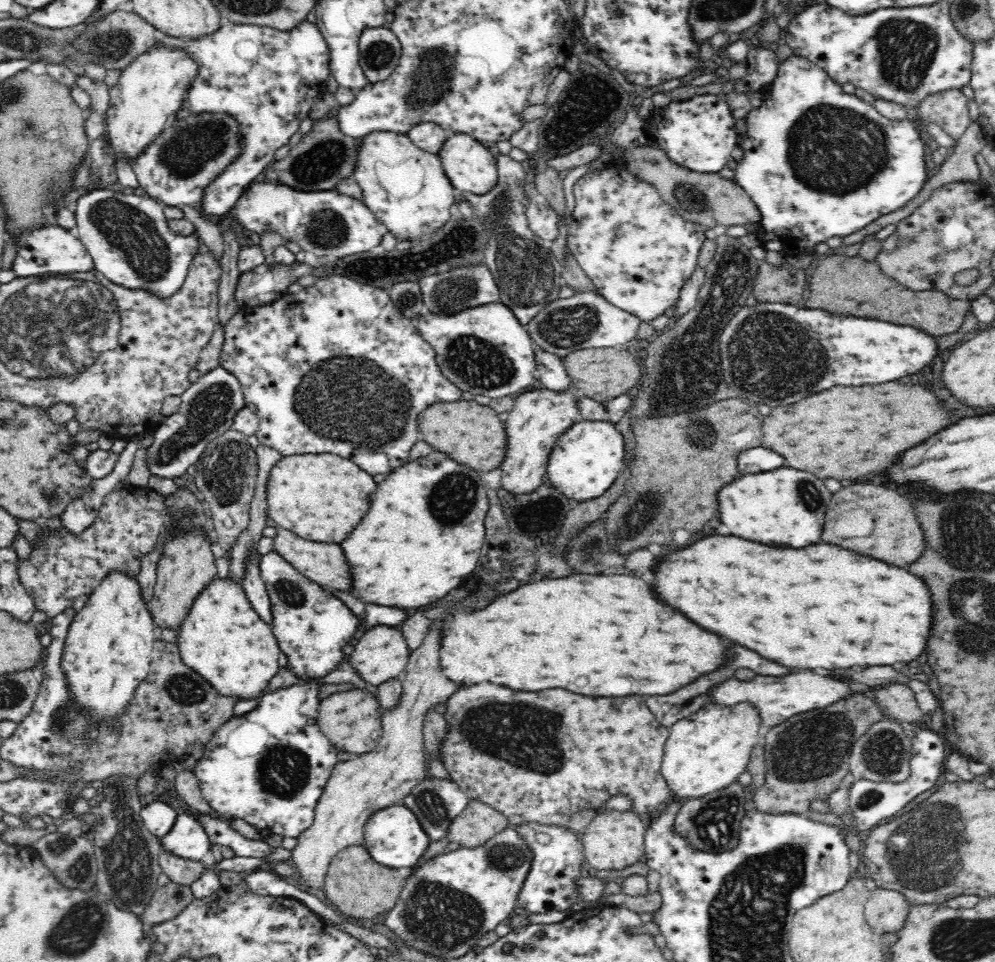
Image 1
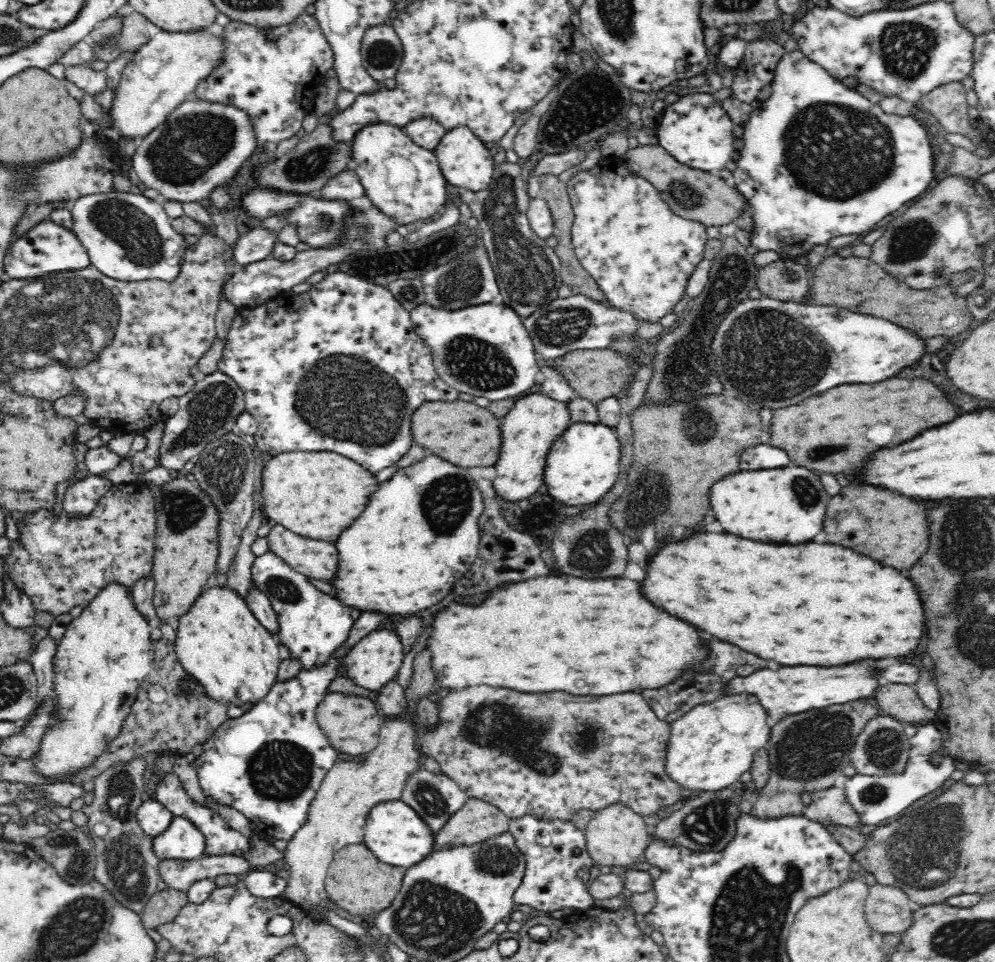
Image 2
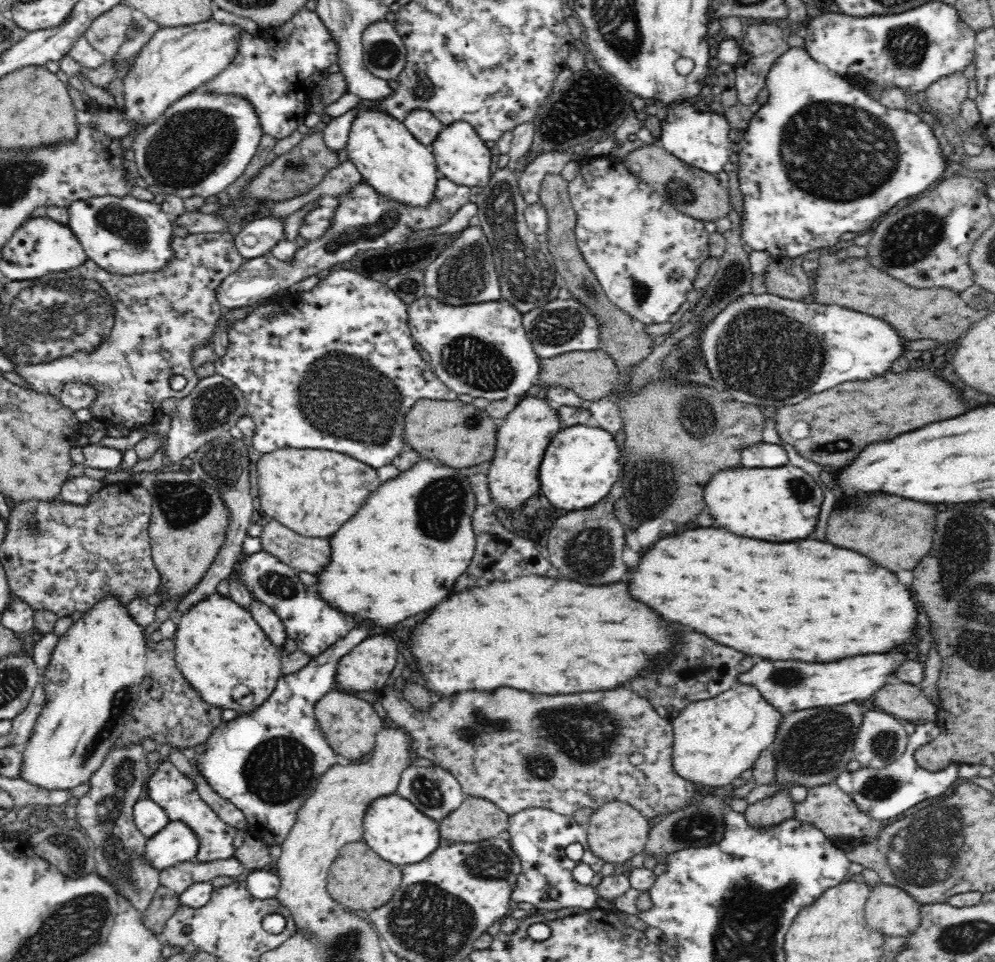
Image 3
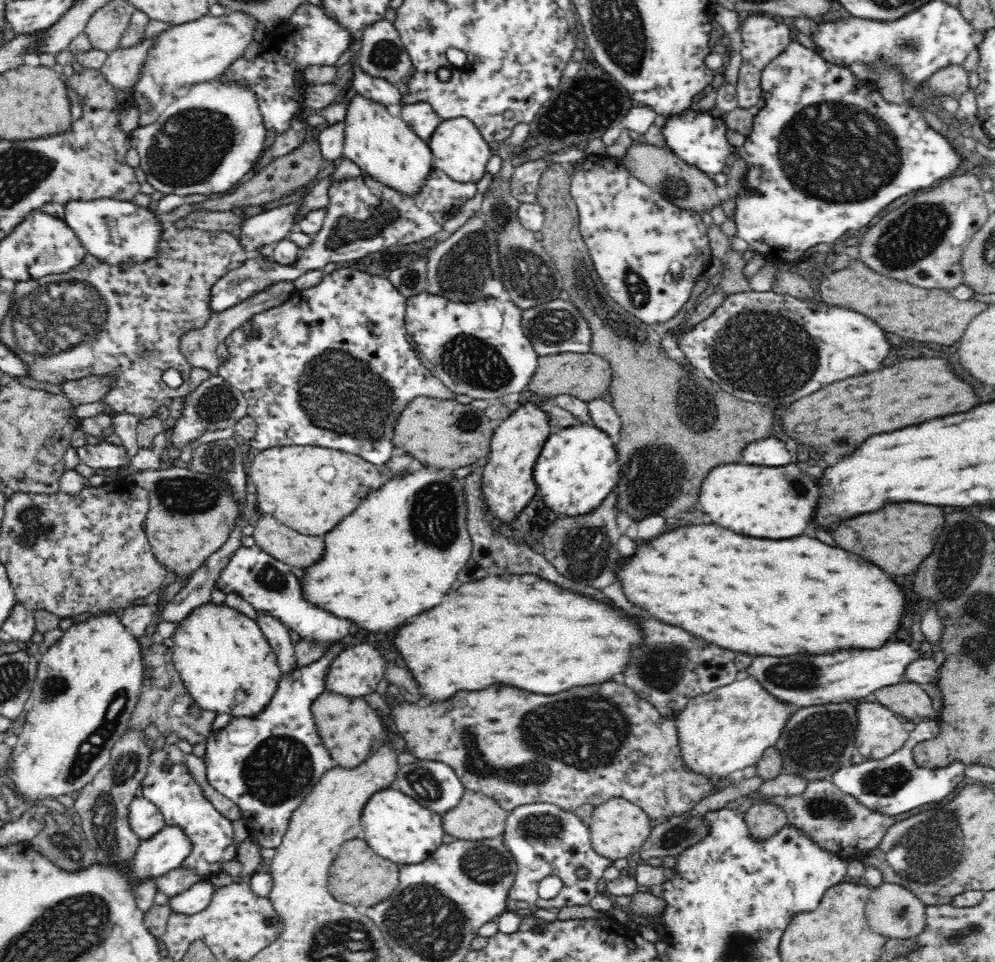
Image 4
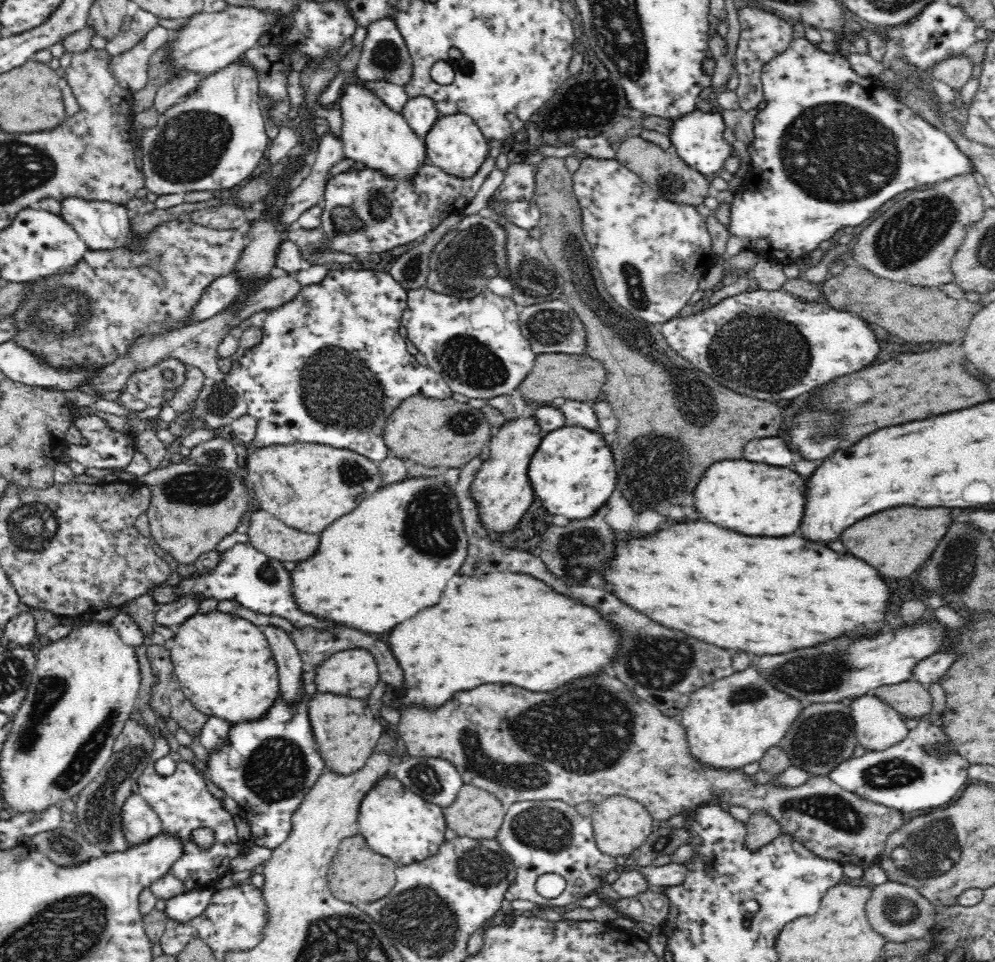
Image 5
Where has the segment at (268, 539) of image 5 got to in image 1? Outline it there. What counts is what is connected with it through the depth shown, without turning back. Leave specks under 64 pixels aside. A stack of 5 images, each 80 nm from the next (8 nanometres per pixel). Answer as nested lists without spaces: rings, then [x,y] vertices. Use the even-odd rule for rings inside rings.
[[[277,526],[277,536],[274,537],[274,551],[285,558],[298,572],[306,576],[312,582],[320,584],[324,588],[334,588],[342,592],[350,592],[350,570],[346,564],[346,556],[338,544],[320,544],[320,542],[308,542],[300,536],[292,534],[290,530],[284,530]]]

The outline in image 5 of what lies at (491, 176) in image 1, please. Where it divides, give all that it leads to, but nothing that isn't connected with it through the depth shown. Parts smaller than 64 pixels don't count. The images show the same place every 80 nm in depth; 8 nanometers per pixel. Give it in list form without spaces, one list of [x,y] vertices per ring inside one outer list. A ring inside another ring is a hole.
[[[456,114],[441,117],[424,138],[431,164],[456,178],[472,178],[495,149],[470,116]]]

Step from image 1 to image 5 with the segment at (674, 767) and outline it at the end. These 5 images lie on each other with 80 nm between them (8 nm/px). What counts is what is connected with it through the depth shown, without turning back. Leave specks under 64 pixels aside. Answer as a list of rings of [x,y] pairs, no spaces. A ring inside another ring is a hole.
[[[750,666],[742,674],[736,672],[693,692],[678,722],[686,731],[692,759],[710,769],[740,770],[746,764],[759,762],[765,751],[779,744],[804,705],[772,684],[766,684]]]

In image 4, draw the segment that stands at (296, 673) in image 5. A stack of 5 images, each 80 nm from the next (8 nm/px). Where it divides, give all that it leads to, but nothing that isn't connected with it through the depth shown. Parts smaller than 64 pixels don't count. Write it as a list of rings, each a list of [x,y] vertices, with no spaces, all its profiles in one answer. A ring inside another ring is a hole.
[[[256,606],[256,622],[260,624],[260,628],[262,628],[264,636],[268,638],[270,646],[274,648],[281,672],[290,674],[292,670],[296,669],[297,664],[296,657],[294,657],[294,646],[292,646],[290,639],[290,630],[282,624],[279,618],[272,616],[270,612],[260,610],[258,606]]]

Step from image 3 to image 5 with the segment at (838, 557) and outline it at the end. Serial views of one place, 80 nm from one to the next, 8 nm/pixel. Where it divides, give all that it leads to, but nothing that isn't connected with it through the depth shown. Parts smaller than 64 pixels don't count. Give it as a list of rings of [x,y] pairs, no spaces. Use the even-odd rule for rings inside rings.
[[[692,522],[692,524],[674,524],[668,530],[660,530],[654,536],[646,536],[646,538],[636,538],[630,540],[626,548],[616,548],[614,558],[610,560],[610,566],[604,570],[604,578],[606,582],[610,582],[614,586],[614,594],[626,602],[628,606],[636,608],[638,612],[646,614],[650,620],[666,626],[666,628],[674,628],[674,630],[682,630],[688,636],[694,636],[698,640],[704,640],[708,644],[718,644],[720,648],[732,648],[732,650],[744,650],[744,652],[752,652],[752,654],[786,654],[798,648],[812,648],[818,644],[824,644],[832,638],[850,634],[850,636],[860,636],[860,634],[876,634],[884,628],[884,610],[888,608],[888,598],[890,598],[890,588],[888,584],[882,580],[882,576],[870,568],[870,564],[866,564],[864,560],[850,556],[850,554],[840,554],[830,550],[824,544],[800,538],[800,536],[782,536],[782,538],[754,538],[754,536],[742,536],[730,530],[722,530],[716,524],[706,524],[706,522]]]

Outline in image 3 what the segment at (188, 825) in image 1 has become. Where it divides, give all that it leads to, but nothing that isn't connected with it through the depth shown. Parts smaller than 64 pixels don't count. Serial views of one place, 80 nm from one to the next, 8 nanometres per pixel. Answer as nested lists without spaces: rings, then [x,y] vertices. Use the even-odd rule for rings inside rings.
[[[172,820],[160,832],[149,837],[145,858],[160,871],[178,862],[194,861],[199,848],[195,832],[185,822]]]

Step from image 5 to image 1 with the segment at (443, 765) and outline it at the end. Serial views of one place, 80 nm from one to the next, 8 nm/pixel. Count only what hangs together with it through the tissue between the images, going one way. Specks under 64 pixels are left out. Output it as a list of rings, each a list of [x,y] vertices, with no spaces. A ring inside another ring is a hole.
[[[432,777],[419,782],[402,804],[416,815],[430,842],[436,842],[445,839],[450,824],[466,808],[469,801],[466,793],[454,781]]]

